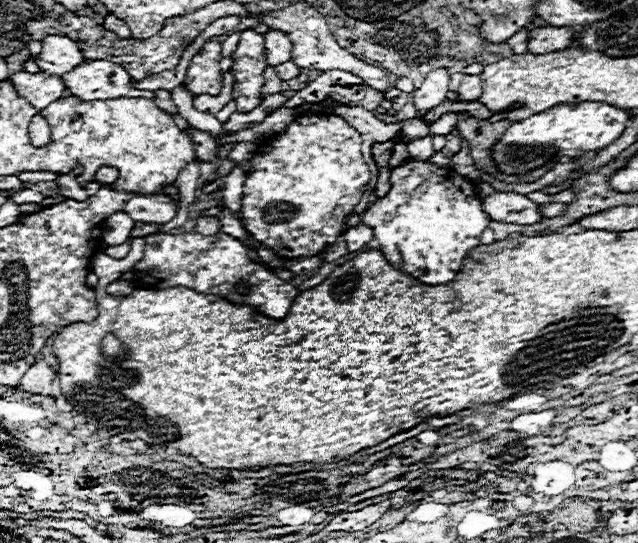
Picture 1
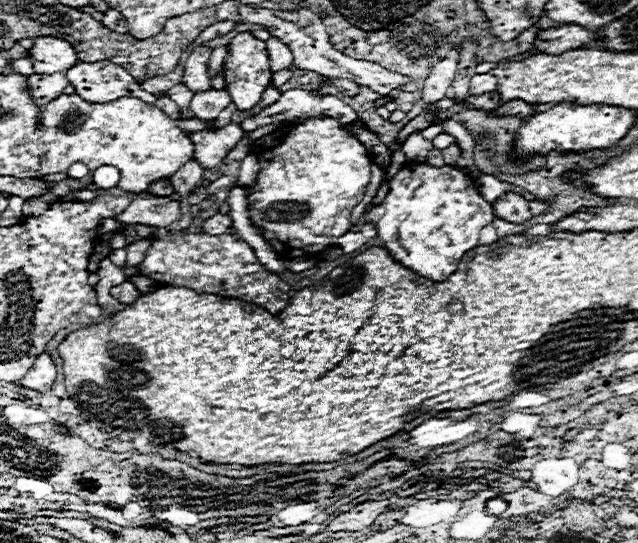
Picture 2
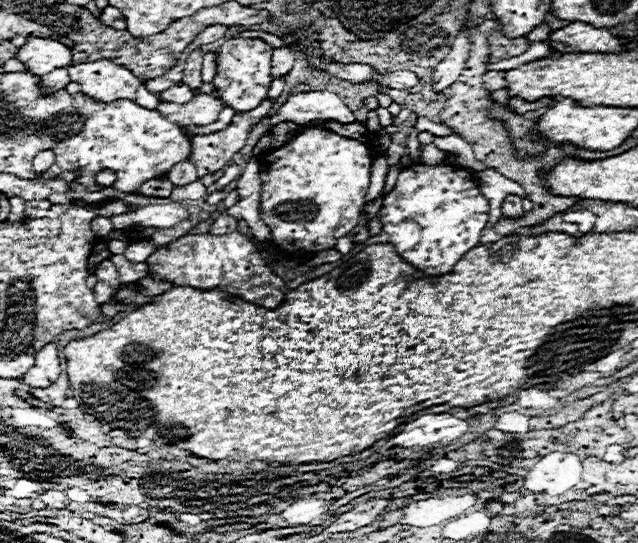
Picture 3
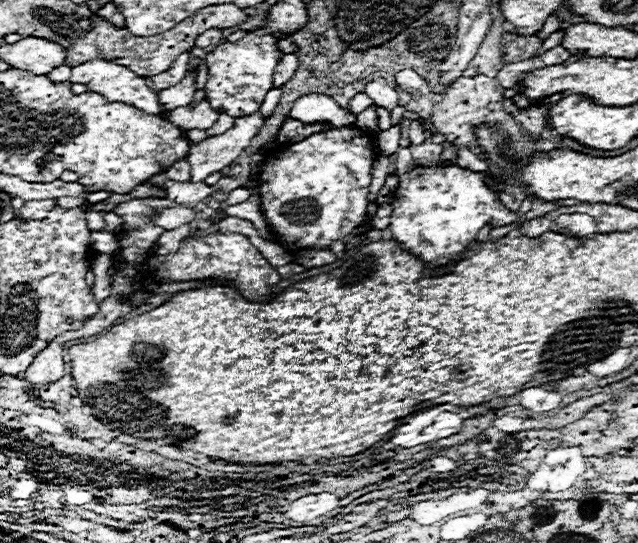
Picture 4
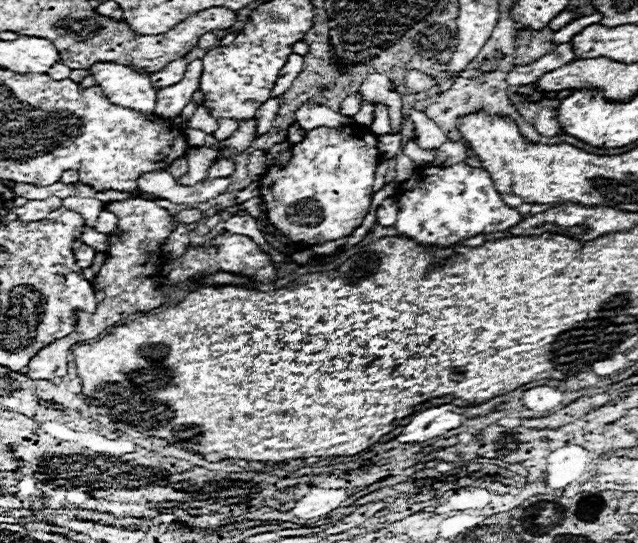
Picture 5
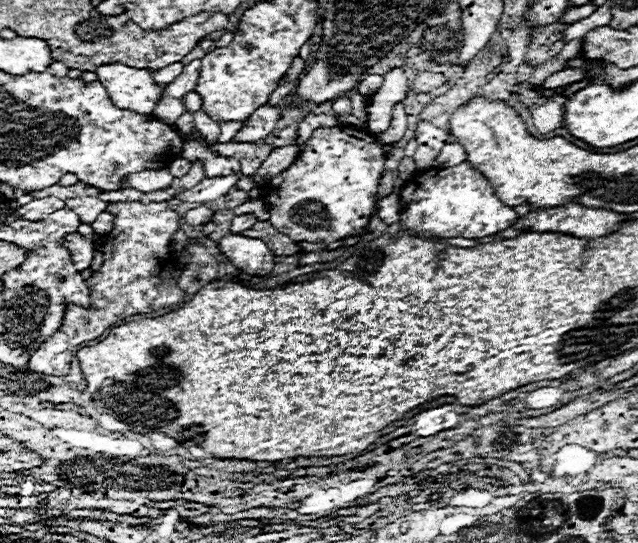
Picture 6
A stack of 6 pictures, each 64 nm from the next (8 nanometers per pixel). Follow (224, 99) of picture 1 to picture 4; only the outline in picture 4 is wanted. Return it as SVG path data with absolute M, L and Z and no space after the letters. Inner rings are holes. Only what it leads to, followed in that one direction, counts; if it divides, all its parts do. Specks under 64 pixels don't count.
M204 98L194 106L180 106L180 108L168 110L164 114L164 118L168 118L178 128L202 128L204 130L204 128L210 128L216 122L218 110L214 112L210 102Z

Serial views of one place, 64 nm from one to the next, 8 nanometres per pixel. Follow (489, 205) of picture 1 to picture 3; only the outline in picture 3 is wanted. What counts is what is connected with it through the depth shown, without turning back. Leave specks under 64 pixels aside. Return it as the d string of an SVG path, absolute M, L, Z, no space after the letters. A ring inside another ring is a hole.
M510 194L504 198L502 202L502 216L504 218L517 219L524 215L524 210L522 206L522 198L516 194Z

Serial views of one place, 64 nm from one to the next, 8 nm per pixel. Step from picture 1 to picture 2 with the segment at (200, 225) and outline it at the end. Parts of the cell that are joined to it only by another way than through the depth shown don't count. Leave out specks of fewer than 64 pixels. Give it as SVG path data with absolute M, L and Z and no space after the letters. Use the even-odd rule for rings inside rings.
M216 214L202 224L202 232L206 234L224 234L232 226L232 218L228 214Z

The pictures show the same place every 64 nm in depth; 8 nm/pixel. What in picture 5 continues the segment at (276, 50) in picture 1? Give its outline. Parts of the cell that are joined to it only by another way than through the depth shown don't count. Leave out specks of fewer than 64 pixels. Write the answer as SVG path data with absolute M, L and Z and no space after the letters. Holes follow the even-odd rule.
M290 54L288 56L288 62L284 64L284 68L280 70L280 74L278 74L278 80L276 80L276 84L274 84L274 90L272 90L272 96L280 96L280 94L284 94L290 86L292 86L292 82L294 82L294 78L300 74L300 70L302 70L302 56L298 56L298 54Z

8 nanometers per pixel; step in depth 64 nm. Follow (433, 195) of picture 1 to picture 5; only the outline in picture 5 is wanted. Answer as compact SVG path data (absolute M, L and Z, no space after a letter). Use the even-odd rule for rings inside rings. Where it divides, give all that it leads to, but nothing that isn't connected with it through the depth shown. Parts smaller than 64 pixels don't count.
M454 164L448 168L418 168L398 186L394 200L398 204L394 224L396 232L426 248L454 248L460 240L468 240L476 234L506 230L522 220L514 208L508 208L502 202L490 174L482 168L472 168L466 164Z

